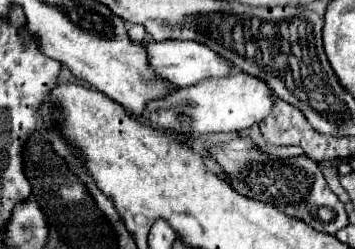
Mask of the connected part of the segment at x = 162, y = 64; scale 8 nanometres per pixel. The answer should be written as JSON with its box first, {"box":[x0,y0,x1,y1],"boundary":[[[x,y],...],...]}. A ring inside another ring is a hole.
{"box":[147,40,233,86],"boundary":[[[149,40],[147,42],[147,60],[149,60],[149,66],[155,70],[157,78],[161,78],[163,82],[171,86],[189,86],[205,78],[227,76],[233,70],[229,60],[209,50],[209,46],[201,42],[193,42],[193,40],[161,40],[161,42]]]}

